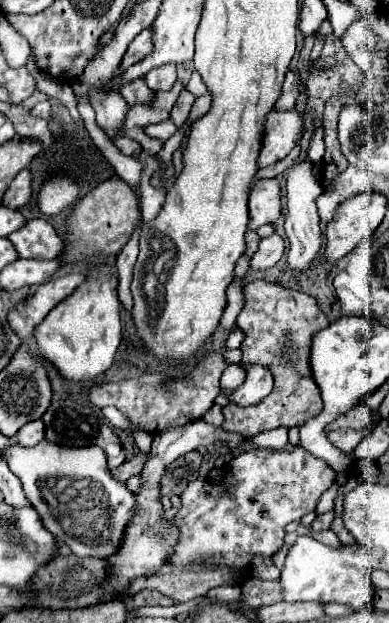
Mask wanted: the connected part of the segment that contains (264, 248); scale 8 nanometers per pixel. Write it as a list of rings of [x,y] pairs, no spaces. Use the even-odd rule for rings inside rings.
[[[272,234],[268,238],[262,238],[256,254],[250,260],[252,270],[264,270],[264,268],[274,266],[282,258],[284,248],[286,248],[284,246],[284,240],[278,234]]]

